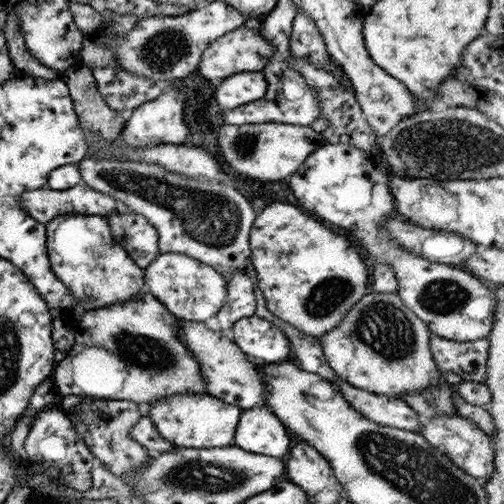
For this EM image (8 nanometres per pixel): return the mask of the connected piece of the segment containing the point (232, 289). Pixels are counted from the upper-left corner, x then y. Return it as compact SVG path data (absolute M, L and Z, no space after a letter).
M233 274L226 278L226 299L214 315L222 331L228 334L237 320L253 316L258 306L253 284L247 275Z

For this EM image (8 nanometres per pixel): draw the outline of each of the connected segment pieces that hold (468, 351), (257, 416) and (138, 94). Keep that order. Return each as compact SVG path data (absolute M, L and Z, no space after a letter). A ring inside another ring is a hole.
M431 334L429 349L436 370L448 384L484 382L488 356L486 339L461 343Z
M264 406L243 409L233 444L243 451L284 459L294 443L287 428Z
M115 67L91 68L90 73L93 76L97 92L101 95L103 102L117 112L130 112L137 108L141 103L153 100L159 96L164 87L159 83L141 76L129 75L129 73Z

